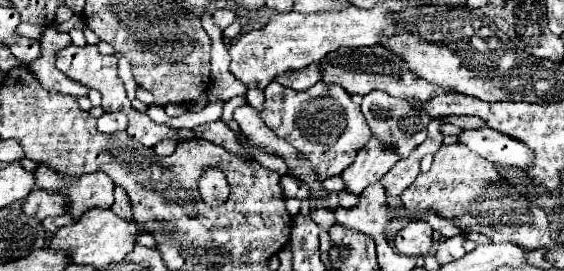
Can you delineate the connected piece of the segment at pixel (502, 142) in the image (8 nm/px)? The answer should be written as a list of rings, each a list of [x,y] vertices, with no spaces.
[[[490,127],[476,129],[476,131],[468,129],[458,139],[468,149],[476,151],[480,157],[488,159],[490,163],[504,165],[504,167],[528,169],[534,159],[528,145],[524,145],[518,139],[510,139],[508,135],[504,135],[496,129],[490,129]]]

